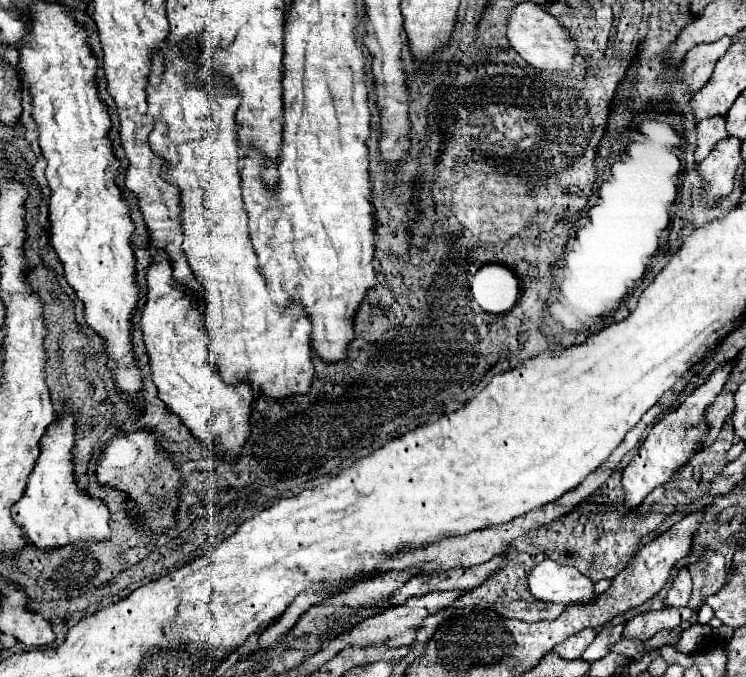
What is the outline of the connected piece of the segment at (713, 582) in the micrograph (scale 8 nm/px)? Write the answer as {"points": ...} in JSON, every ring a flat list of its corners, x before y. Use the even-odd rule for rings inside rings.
{"points":[[702,546,702,550,708,564,688,564,688,570,694,580,694,592,688,602,692,610,700,610,700,606,706,602,706,596,716,594,726,580,726,562,722,552,710,546]]}

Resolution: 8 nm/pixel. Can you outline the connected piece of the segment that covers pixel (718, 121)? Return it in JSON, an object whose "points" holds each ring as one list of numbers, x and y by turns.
{"points":[[708,118,696,126,696,152,694,152,696,162,702,162,716,146,716,142,728,136,724,124,726,124,724,118]]}

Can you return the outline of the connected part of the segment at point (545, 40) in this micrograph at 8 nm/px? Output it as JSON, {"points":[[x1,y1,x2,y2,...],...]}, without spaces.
{"points":[[520,2,516,4,506,22,506,38,512,44,512,48,534,68,538,70,550,70,550,72,566,72,572,68,572,58,576,54,576,46,572,44,568,32,558,24,558,20,548,14,540,4,532,2]]}

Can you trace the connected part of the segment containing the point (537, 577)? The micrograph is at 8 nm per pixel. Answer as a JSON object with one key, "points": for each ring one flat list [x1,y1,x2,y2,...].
{"points":[[554,560,538,562,528,574,528,588,536,600,578,604,596,598,594,582,572,566]]}

